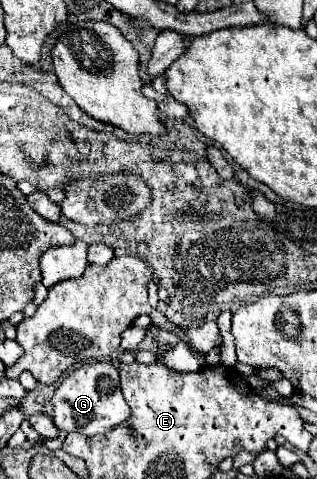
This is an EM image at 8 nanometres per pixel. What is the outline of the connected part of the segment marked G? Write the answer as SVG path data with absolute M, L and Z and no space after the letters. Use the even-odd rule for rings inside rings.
M95 361L75 369L55 391L55 425L65 431L77 431L83 435L97 435L113 429L115 425L127 421L129 405L125 403L119 389L119 371L111 361Z

